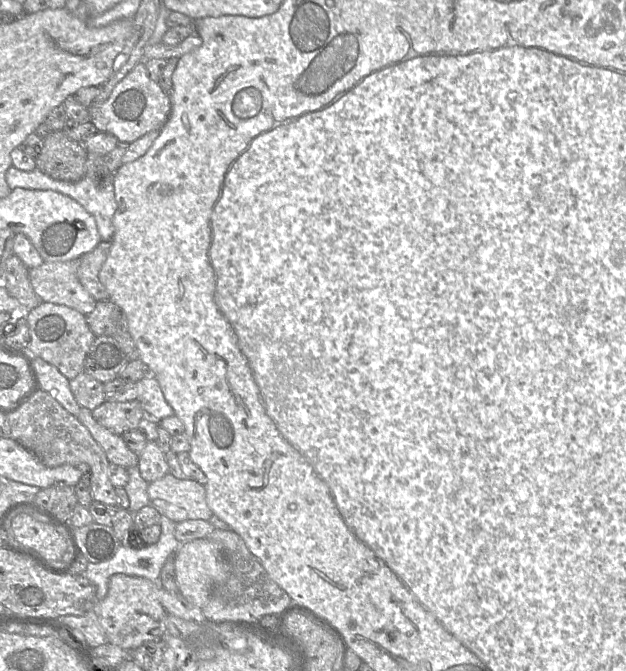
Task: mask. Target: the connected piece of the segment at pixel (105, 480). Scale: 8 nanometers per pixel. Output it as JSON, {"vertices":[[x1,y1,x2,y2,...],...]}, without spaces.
{"vertices":[[43,390,35,393,8,415,8,423,11,439,32,452,46,467,88,464,91,469,92,500,110,506,118,505,115,487,109,479,110,463,105,452,77,417,65,410,50,394]]}

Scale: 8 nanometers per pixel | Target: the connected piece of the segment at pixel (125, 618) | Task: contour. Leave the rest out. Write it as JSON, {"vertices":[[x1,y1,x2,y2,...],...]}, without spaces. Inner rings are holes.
{"vertices":[[121,573,110,577,106,597,101,601,96,600,92,609,98,616,108,643,117,645,126,652,131,653,147,641,160,640,166,632,168,613,159,600,159,588,163,587,159,586,158,581,151,581,143,577,129,576]]}

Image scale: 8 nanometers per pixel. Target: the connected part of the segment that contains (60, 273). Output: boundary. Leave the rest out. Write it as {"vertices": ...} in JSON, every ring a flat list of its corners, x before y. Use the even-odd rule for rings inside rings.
{"vertices":[[79,259,65,262,44,262,40,266,30,269,29,279,34,292,43,302,64,305,85,316,90,314,95,309,97,301,80,283,77,276,78,267]]}

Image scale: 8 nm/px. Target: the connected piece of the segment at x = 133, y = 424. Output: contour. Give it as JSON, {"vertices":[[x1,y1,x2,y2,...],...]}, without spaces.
{"vertices":[[139,401,110,402,92,410,93,418,109,431,122,436,128,431,136,430,145,418,145,411]]}

